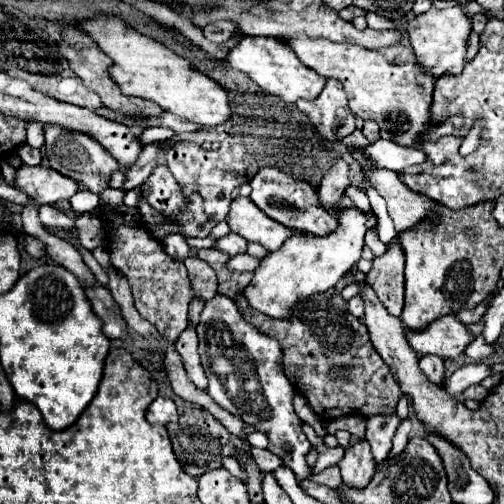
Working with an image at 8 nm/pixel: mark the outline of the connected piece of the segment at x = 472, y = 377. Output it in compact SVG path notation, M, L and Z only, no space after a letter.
M467 364L459 370L455 370L445 382L443 382L443 390L449 396L459 396L467 386L471 384L479 384L483 378L489 376L489 366L487 364Z

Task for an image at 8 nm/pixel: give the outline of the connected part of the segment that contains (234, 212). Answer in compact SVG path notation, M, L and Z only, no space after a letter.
M237 196L231 204L227 224L231 232L243 236L247 242L257 242L265 246L269 252L279 250L287 238L305 234L293 228L285 228L283 224L277 224L277 220L269 220L269 216L265 216L249 198L241 196Z

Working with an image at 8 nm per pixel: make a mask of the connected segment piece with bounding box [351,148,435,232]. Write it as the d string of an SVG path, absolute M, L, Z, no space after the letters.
M351 148L353 158L363 166L367 180L373 184L373 188L385 198L389 216L395 224L395 230L409 230L417 226L423 218L431 218L435 204L427 196L421 196L405 186L399 172L387 170L387 168L375 168L361 148Z

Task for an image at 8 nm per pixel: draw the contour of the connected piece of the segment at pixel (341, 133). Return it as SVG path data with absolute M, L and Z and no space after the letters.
M327 78L325 88L315 100L297 100L297 108L309 116L323 140L341 142L355 130L355 116L347 106L341 82L335 78Z

